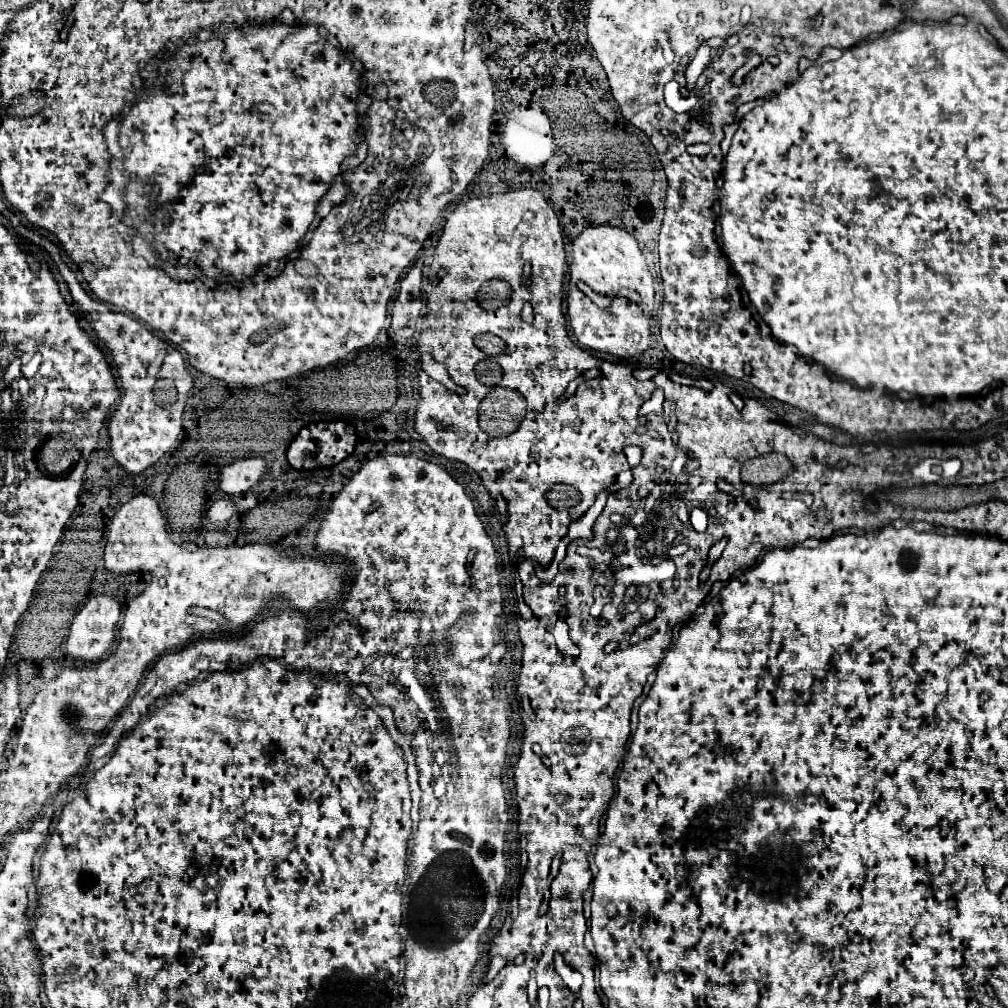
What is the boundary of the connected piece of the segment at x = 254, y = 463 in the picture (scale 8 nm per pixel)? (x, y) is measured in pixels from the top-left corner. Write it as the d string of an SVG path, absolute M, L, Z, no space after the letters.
M249 456L249 458L237 458L235 462L221 468L217 490L233 496L243 494L251 486L255 486L263 474L267 472L267 462L261 456Z

